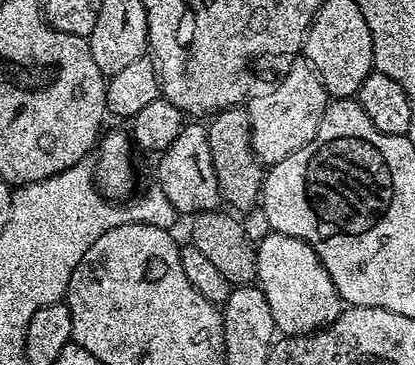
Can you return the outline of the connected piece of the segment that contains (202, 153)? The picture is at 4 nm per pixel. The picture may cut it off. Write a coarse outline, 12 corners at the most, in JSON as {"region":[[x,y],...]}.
{"region":[[188,122],[159,153],[155,183],[177,213],[222,197],[208,129]]}

